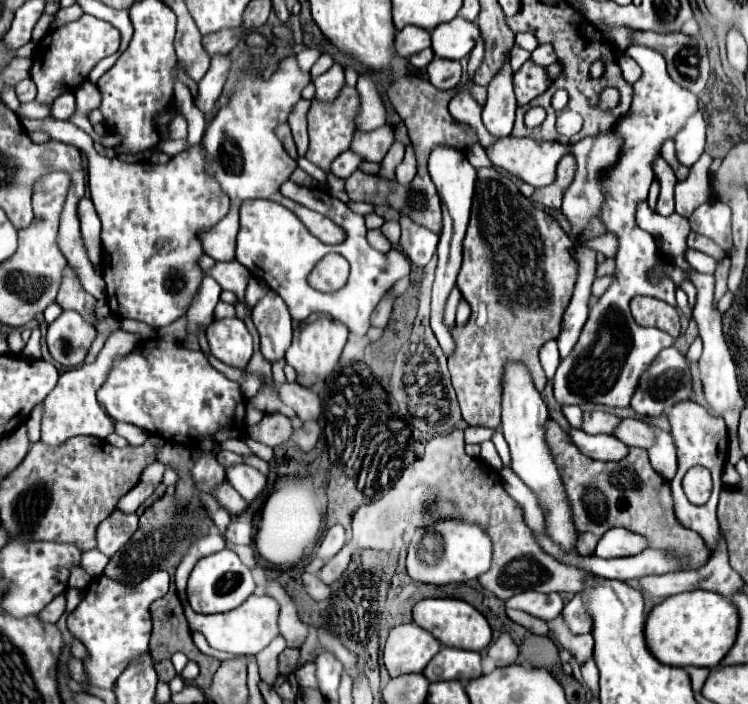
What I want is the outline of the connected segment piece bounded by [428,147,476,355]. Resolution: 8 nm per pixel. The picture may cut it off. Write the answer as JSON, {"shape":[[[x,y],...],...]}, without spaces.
{"shape":[[[434,147],[430,153],[430,177],[440,193],[442,199],[442,217],[444,217],[444,227],[440,233],[440,243],[438,243],[438,267],[436,267],[436,279],[434,279],[434,289],[432,289],[432,331],[444,349],[446,355],[454,351],[454,341],[450,335],[450,327],[444,325],[442,321],[442,311],[448,293],[456,285],[456,275],[462,265],[462,239],[468,227],[468,217],[470,217],[470,207],[472,207],[472,195],[474,195],[474,185],[476,185],[476,169],[470,165],[466,155],[462,151],[456,151],[452,147]]]}

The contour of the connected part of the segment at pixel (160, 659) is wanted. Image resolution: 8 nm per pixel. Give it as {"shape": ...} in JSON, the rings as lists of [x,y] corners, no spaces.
{"shape":[[[174,587],[168,591],[168,595],[156,599],[150,605],[150,613],[154,623],[150,639],[150,655],[154,659],[158,677],[168,683],[174,677],[170,657],[176,651],[198,651],[198,647],[192,643],[192,635]]]}

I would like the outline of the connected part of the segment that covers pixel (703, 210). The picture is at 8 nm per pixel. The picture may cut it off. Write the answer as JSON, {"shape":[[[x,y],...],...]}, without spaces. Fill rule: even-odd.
{"shape":[[[706,201],[690,215],[690,227],[694,233],[712,237],[724,251],[732,247],[730,233],[730,207],[720,201]]]}

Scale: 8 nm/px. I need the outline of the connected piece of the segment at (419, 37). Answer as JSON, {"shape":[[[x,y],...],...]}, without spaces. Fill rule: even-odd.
{"shape":[[[408,25],[394,35],[394,49],[400,57],[410,57],[426,47],[430,47],[430,33],[426,29]]]}

